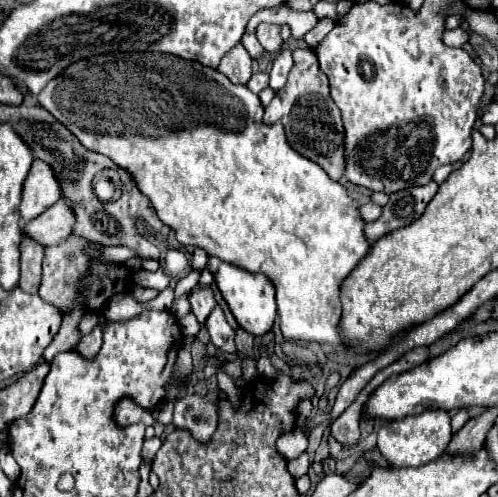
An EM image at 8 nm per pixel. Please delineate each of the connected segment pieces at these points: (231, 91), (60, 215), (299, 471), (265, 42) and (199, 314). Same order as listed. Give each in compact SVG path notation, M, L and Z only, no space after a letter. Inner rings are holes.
M109 53L109 55L99 55L91 59L77 61L69 65L57 79L53 79L39 95L39 103L59 121L63 123L89 151L97 151L101 155L111 157L119 167L131 171L135 177L141 193L145 193L159 219L167 223L179 243L183 245L193 245L205 249L211 257L217 257L229 265L237 265L245 271L253 273L263 273L267 275L275 289L277 289L277 309L279 309L279 319L281 319L281 331L285 339L301 339L301 341L315 341L315 343L325 343L333 345L337 349L347 347L345 337L341 335L341 281L361 263L361 259L369 253L371 243L365 237L365 221L359 213L359 203L347 195L347 189L333 181L325 171L321 171L319 165L313 165L313 161L305 161L305 157L297 155L287 139L285 131L281 129L281 123L275 125L265 125L261 121L263 117L263 105L255 93L251 93L245 85L235 85L231 83L223 73L219 73L213 67L201 65L197 61L183 61L177 55L163 55L163 53Z
M63 197L55 205L51 205L45 213L25 223L23 231L35 241L49 247L49 245L59 245L61 241L73 237L73 225L75 225L75 213L71 201Z
M303 453L297 459L289 461L289 471L295 473L295 477L301 477L301 475L305 475L309 471L309 465L311 465L311 457L307 453Z
M261 23L257 27L257 39L259 43L265 47L265 51L269 53L279 53L283 49L283 39L279 35L279 25L271 25L271 23Z
M199 285L193 287L191 293L189 293L189 303L191 303L191 309L193 309L197 321L203 325L209 311L215 307L213 289L211 287L199 287Z

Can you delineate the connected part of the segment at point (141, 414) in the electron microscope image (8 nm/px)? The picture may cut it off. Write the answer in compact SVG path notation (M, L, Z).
M131 397L121 399L115 405L115 423L121 427L133 425L133 423L143 423L143 425L153 425L155 419L151 415L149 409L143 409L141 405L137 405Z

